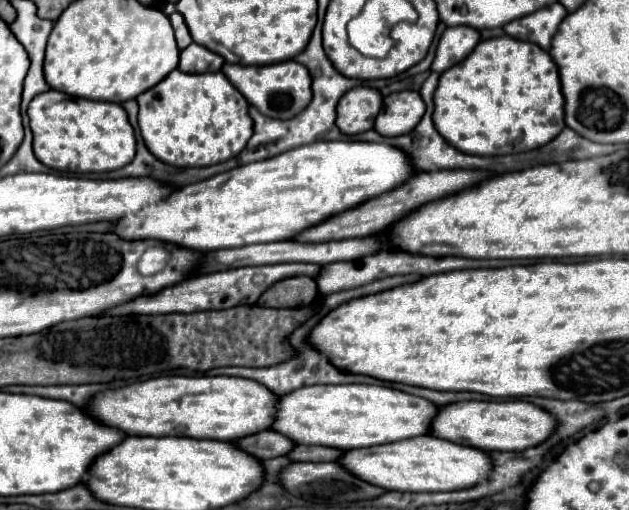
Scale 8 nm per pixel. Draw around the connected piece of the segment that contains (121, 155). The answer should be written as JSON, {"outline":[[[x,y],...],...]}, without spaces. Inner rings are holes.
{"outline":[[[61,91],[39,93],[29,103],[33,151],[41,163],[55,171],[105,173],[121,169],[135,157],[135,131],[121,105],[69,97]]]}

